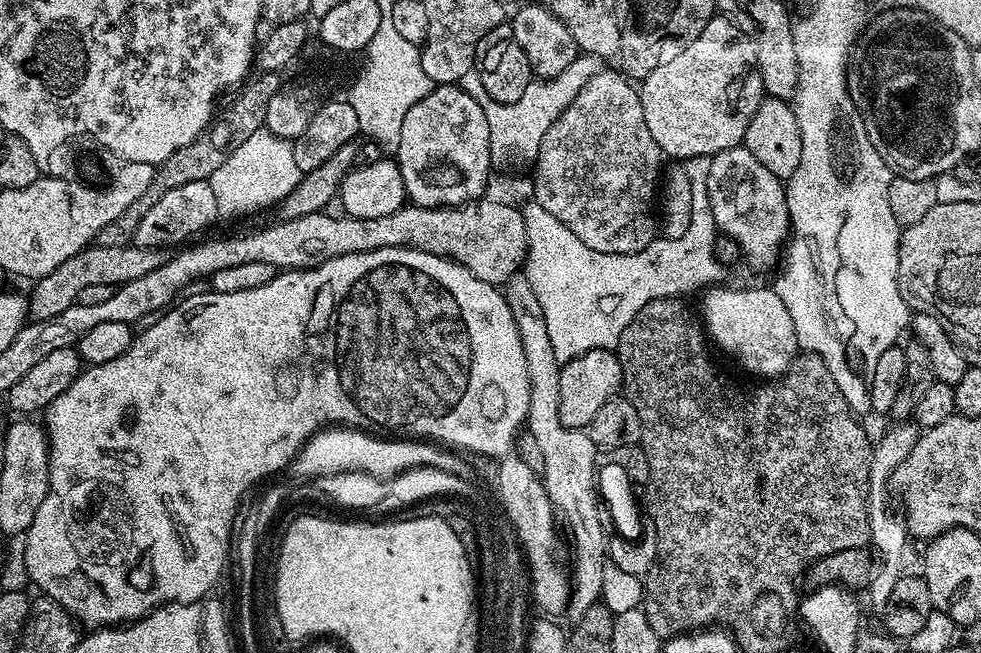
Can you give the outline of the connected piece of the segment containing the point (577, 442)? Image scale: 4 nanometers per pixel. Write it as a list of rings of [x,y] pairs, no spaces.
[[[520,274],[517,275],[515,278],[508,281],[507,284],[503,285],[502,288],[502,295],[504,298],[505,304],[510,306],[510,314],[512,315],[512,322],[514,327],[518,330],[518,338],[520,339],[520,352],[522,354],[526,354],[526,374],[528,375],[528,418],[526,421],[526,432],[529,432],[532,435],[532,440],[536,443],[536,448],[540,451],[540,460],[544,463],[544,474],[542,473],[542,481],[544,483],[544,488],[548,492],[549,498],[552,500],[552,505],[555,507],[555,511],[559,513],[562,517],[564,515],[564,520],[568,523],[568,528],[572,531],[572,546],[570,542],[570,548],[573,552],[576,551],[576,557],[574,555],[571,557],[570,564],[571,564],[571,607],[576,610],[583,610],[585,608],[589,608],[590,606],[594,606],[597,602],[601,599],[603,594],[602,590],[602,574],[603,568],[606,563],[606,535],[604,536],[604,524],[600,521],[600,512],[602,516],[602,508],[601,505],[598,503],[598,493],[597,493],[597,473],[598,473],[598,461],[596,462],[596,454],[598,454],[598,447],[591,440],[589,433],[584,430],[577,430],[574,428],[568,428],[563,422],[560,421],[560,370],[562,367],[561,361],[557,360],[554,354],[554,348],[550,342],[550,335],[547,334],[547,326],[546,322],[544,321],[542,308],[540,303],[538,302],[538,298],[534,294],[534,290],[530,286],[530,282],[528,281],[527,275]]]

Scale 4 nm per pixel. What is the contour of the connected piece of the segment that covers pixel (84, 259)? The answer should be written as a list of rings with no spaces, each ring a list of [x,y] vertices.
[[[94,244],[81,251],[74,258],[70,258],[54,274],[35,281],[31,285],[32,296],[27,297],[30,316],[33,321],[54,320],[72,304],[77,303],[89,286],[110,285],[113,288],[128,284],[130,281],[142,278],[164,264],[165,253],[155,248],[140,248],[135,244],[101,245]]]

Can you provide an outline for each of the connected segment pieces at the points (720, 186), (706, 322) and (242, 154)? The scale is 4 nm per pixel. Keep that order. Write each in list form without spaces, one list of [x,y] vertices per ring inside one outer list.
[[[741,146],[711,157],[708,197],[717,229],[738,242],[746,264],[748,260],[752,268],[775,269],[790,235],[788,193],[780,179],[770,174],[770,170],[766,170],[750,150]]]
[[[712,286],[703,293],[705,296],[702,327],[707,339],[711,343],[713,340],[717,349],[728,348],[730,354],[740,356],[740,361],[748,364],[758,378],[772,382],[783,377],[797,359],[798,345],[790,310],[786,310],[782,298],[778,298],[775,287],[724,287]]]
[[[259,128],[214,170],[210,178],[220,216],[252,216],[263,208],[275,209],[294,190],[302,177],[294,162],[294,150],[287,140],[278,140],[267,128]]]

